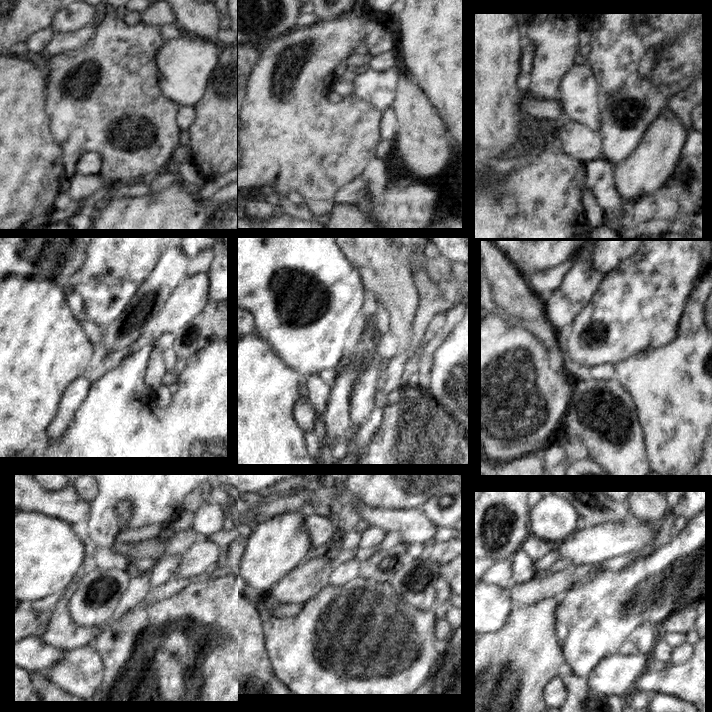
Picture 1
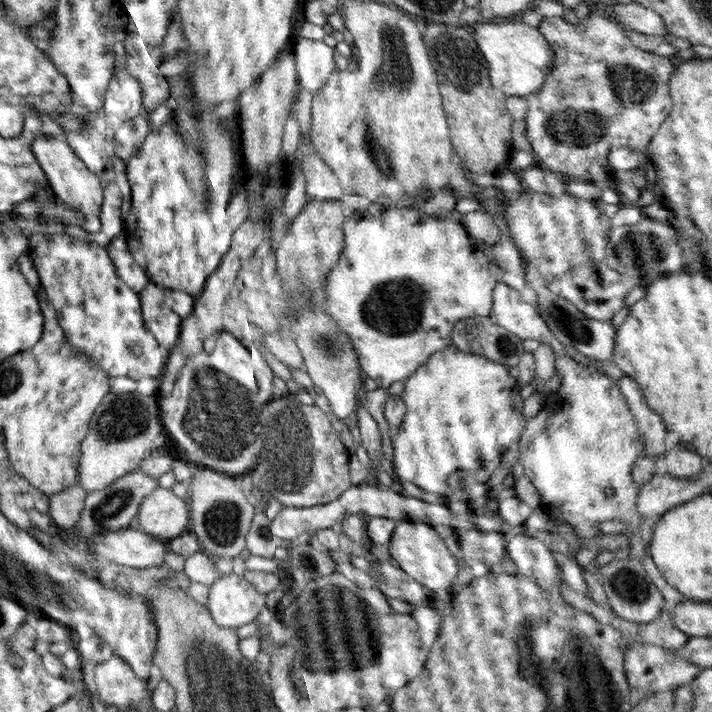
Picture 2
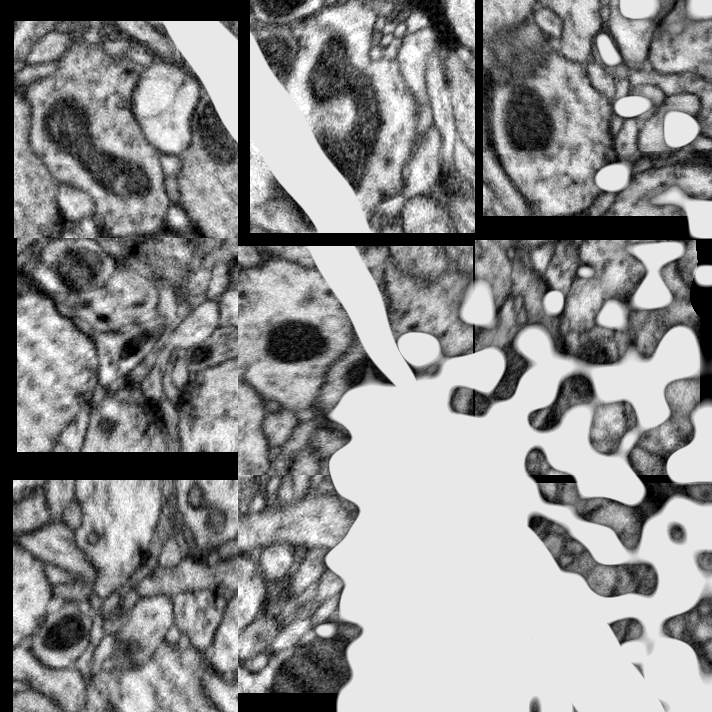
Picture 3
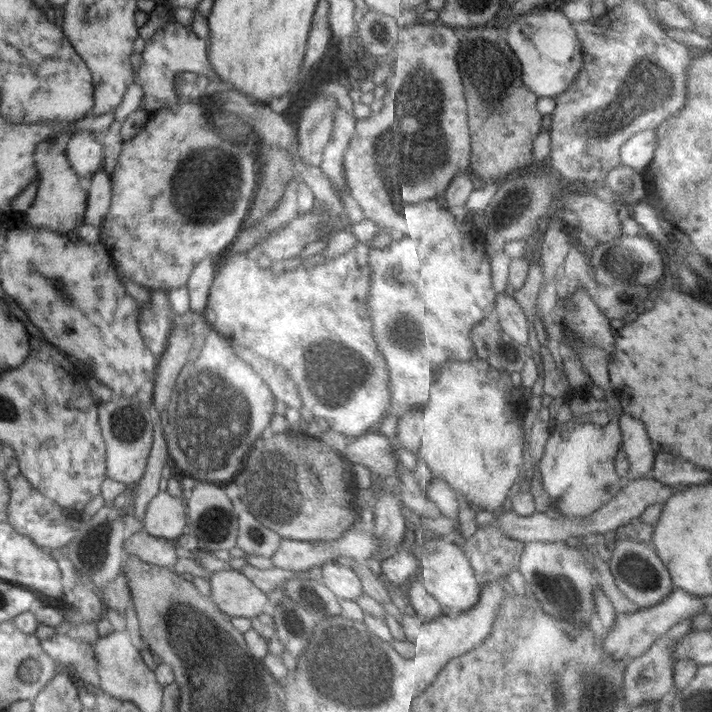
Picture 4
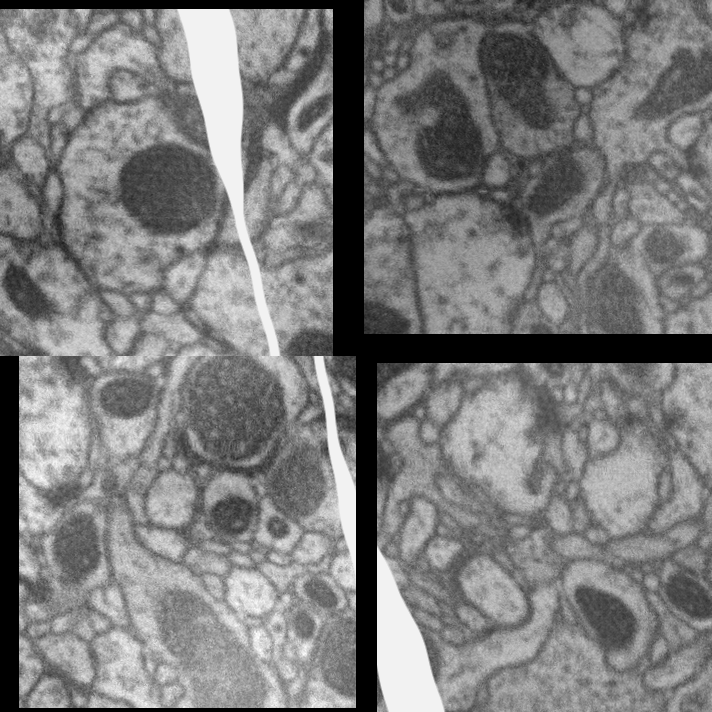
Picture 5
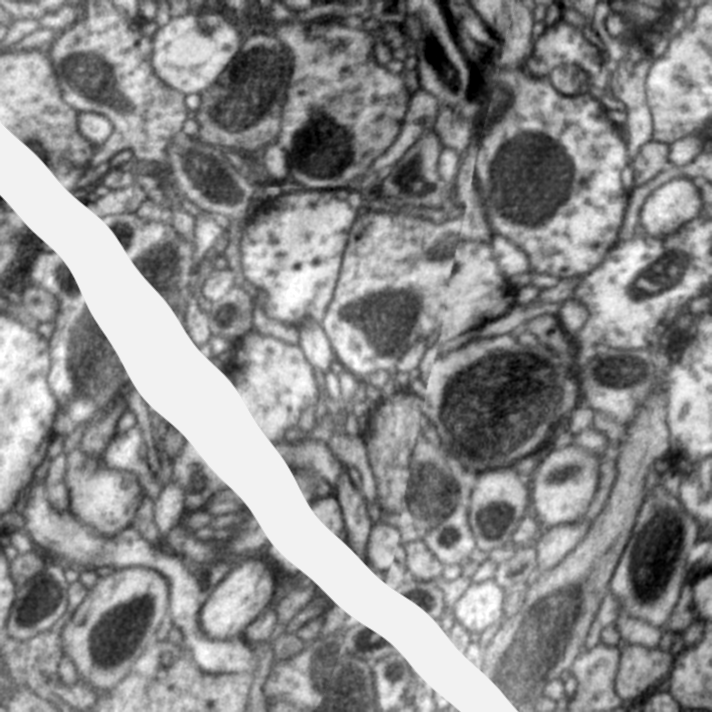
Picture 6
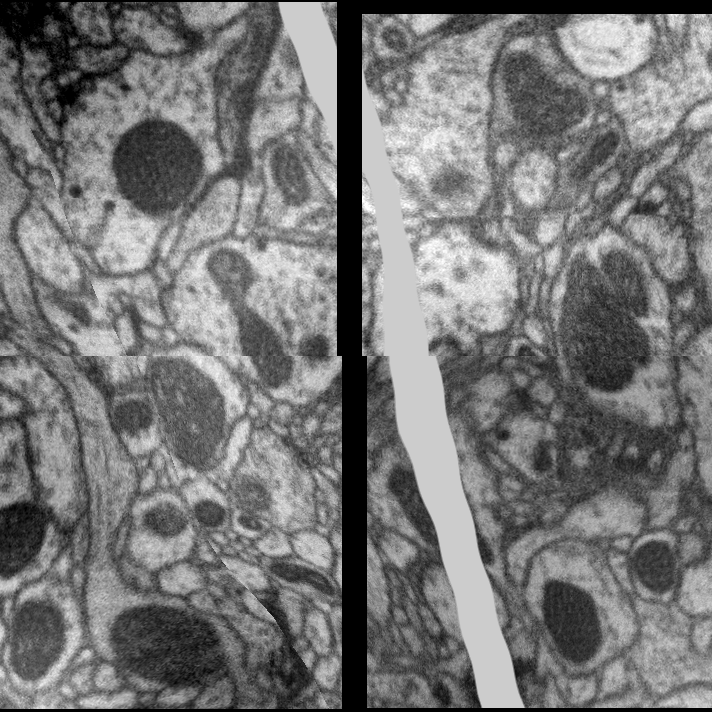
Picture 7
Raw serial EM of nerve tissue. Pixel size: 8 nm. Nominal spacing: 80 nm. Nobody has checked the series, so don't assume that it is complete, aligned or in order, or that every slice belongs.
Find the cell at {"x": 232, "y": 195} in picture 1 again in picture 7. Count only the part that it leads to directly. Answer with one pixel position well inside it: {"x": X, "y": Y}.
{"x": 437, "y": 141}

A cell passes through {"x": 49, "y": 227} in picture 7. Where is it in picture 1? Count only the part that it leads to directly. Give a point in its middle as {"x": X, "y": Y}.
{"x": 653, "y": 161}

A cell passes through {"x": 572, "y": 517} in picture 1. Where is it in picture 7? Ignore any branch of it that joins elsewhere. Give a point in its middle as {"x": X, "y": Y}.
{"x": 163, "y": 531}

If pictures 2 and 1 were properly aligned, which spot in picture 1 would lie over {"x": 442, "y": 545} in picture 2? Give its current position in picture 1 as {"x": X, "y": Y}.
{"x": 249, "y": 545}

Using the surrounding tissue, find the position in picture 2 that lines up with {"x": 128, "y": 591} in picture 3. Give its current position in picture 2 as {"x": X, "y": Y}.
{"x": 566, "y": 538}

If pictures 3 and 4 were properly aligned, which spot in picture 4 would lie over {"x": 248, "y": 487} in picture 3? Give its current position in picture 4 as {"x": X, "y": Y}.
{"x": 431, "y": 487}

